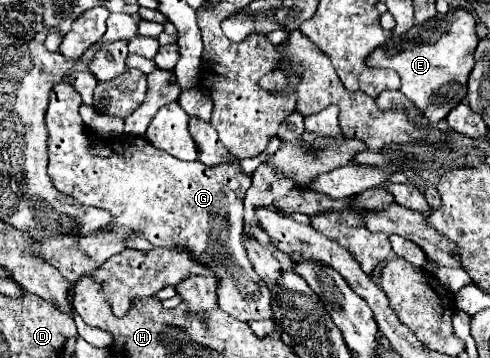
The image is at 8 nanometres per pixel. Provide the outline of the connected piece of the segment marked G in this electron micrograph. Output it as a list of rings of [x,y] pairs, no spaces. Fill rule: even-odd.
[[[60,81],[60,83],[56,83],[56,85],[52,87],[50,105],[48,105],[48,111],[46,111],[46,127],[48,127],[48,159],[50,159],[50,163],[48,163],[48,173],[50,173],[50,177],[54,179],[54,185],[56,185],[62,193],[68,193],[68,195],[76,197],[76,199],[78,199],[80,203],[84,203],[84,205],[92,205],[92,207],[98,207],[98,209],[108,211],[118,225],[126,225],[126,227],[132,227],[132,229],[140,231],[154,247],[164,247],[164,245],[174,245],[174,243],[188,247],[188,249],[196,255],[198,261],[202,261],[204,265],[208,265],[208,267],[212,267],[212,269],[216,271],[216,275],[218,275],[218,279],[220,279],[220,285],[218,285],[218,289],[216,289],[216,293],[218,293],[218,305],[220,305],[222,311],[226,311],[226,313],[232,315],[234,319],[240,319],[240,321],[246,321],[246,323],[248,323],[248,321],[272,317],[272,307],[270,307],[272,295],[270,295],[270,289],[268,289],[268,285],[256,275],[256,271],[252,269],[252,263],[248,261],[246,249],[244,249],[244,245],[242,245],[244,193],[246,193],[246,189],[248,189],[250,183],[252,183],[252,175],[246,175],[246,173],[242,171],[240,161],[236,159],[236,161],[232,161],[232,163],[220,163],[220,165],[216,165],[216,167],[208,167],[208,165],[200,163],[198,159],[184,163],[184,161],[180,161],[180,159],[168,155],[166,151],[160,151],[158,147],[152,147],[144,137],[134,137],[134,139],[132,139],[130,135],[112,135],[112,137],[108,137],[108,139],[98,137],[98,135],[92,133],[92,131],[86,127],[86,123],[82,121],[82,117],[80,117],[80,107],[82,107],[82,95],[74,89],[72,83]],[[94,143],[106,143],[108,147],[112,147],[112,155],[110,155],[110,157],[100,157],[100,155],[92,153]]]

